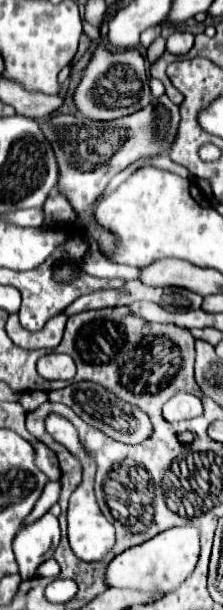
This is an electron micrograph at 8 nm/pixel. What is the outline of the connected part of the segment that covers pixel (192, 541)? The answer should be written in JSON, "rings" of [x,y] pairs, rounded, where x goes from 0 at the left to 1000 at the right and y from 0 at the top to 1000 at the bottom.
{"rings":[[[830,861],[830,864],[767,864],[704,880],[650,887],[641,893],[587,897],[561,907],[525,910],[498,926],[480,930],[480,956],[498,962],[596,962],[641,969],[722,966],[758,972],[794,966],[874,933],[892,916],[892,867]]]}

